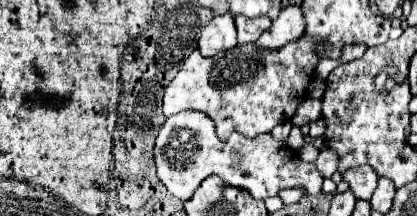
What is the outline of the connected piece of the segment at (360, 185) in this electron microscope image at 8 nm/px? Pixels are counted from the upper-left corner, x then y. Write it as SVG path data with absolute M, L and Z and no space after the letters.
M368 164L346 170L342 174L342 178L344 178L344 182L348 182L350 190L354 192L354 196L358 200L370 200L374 188L376 188L376 182L378 182L378 174Z

